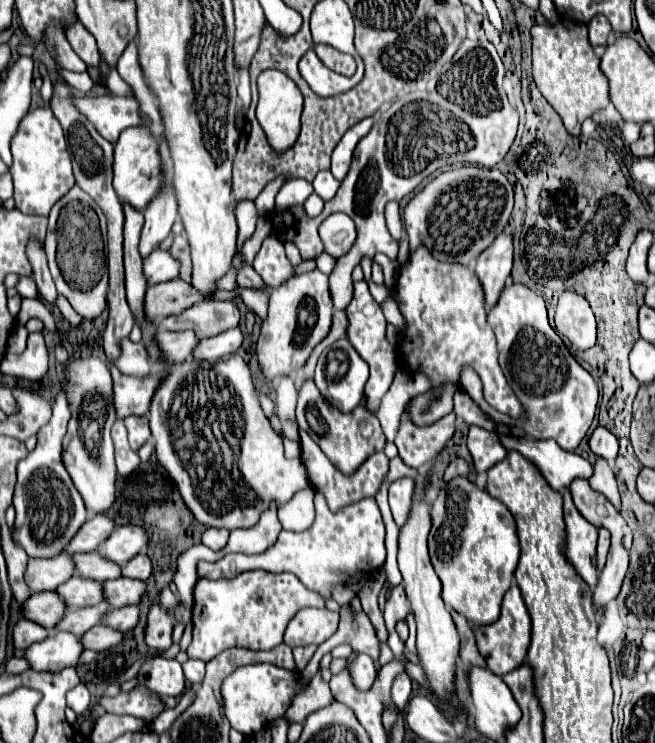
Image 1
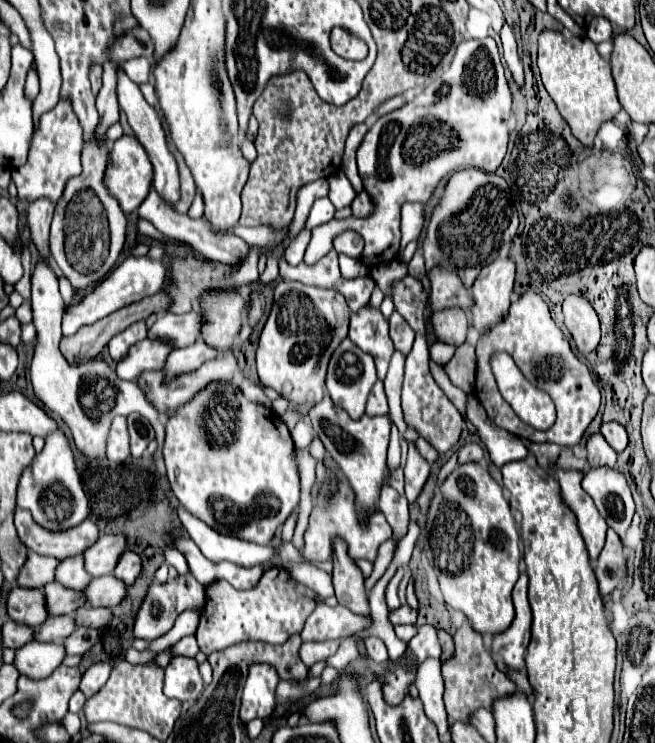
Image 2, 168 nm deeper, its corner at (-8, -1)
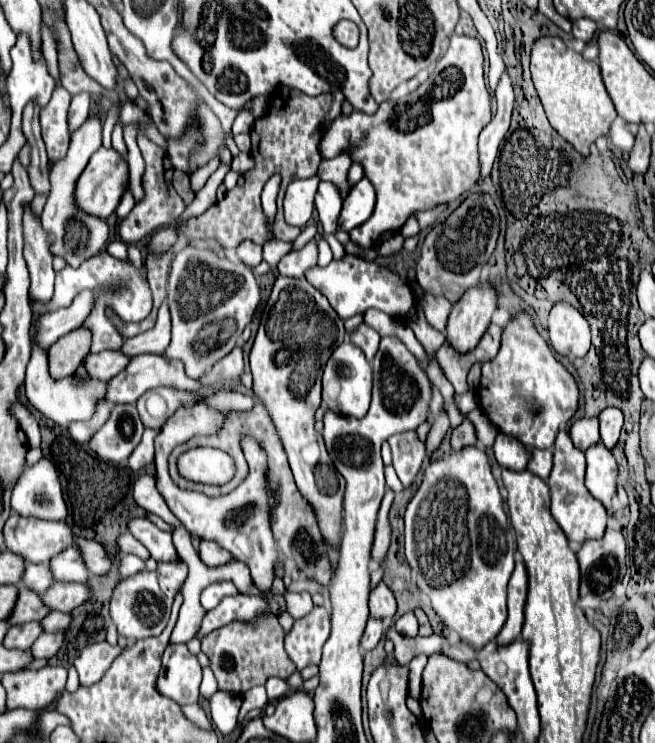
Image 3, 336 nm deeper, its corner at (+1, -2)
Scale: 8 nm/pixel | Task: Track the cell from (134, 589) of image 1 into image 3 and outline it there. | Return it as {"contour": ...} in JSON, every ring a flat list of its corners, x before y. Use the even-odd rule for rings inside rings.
{"contour":[[57,581,55,585,51,585,51,591,43,593,43,603,47,603,47,607,51,607,53,611,69,613,75,607,91,601,91,597,93,597,93,589,87,583]]}

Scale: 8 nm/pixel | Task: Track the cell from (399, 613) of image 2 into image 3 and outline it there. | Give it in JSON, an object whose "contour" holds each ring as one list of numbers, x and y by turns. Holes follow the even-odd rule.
{"contour":[[379,583,379,587,375,587,371,591,369,609,371,609,371,617,375,617,375,619,385,619,385,621,393,619,393,615,397,611,397,601,385,583]]}

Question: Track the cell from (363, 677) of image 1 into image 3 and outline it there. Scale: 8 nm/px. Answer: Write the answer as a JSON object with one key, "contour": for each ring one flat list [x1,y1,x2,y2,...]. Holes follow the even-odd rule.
{"contour":[[369,617,367,627,365,627,365,633,361,637,361,651,363,653,373,651,377,647,377,643,381,641,381,637,383,637,383,621]]}

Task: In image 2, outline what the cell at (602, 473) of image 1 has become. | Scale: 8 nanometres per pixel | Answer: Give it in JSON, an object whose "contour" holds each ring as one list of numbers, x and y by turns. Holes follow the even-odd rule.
{"contour":[[600,432,592,434,588,440,586,440,586,460,588,460,588,466,590,468,596,468,596,466,616,466,616,452,614,448,604,440,604,436]]}

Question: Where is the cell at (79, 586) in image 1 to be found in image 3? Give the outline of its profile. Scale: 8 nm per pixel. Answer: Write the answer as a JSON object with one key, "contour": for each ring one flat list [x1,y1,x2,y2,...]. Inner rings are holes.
{"contour":[[19,585,19,603,15,605,15,615,11,615,11,621,7,619,7,623,21,625,29,621,41,621,49,611,51,609,43,603,39,593,31,591,25,585]]}

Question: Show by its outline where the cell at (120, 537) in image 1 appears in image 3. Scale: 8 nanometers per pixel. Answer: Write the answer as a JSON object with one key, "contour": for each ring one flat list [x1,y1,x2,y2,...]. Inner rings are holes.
{"contour":[[77,545,69,547,67,551,63,551,63,555,57,555,55,559,51,559,49,565,51,565,51,571,53,571,57,581,87,583,87,579,89,579,87,565,85,565,83,555,81,555]]}

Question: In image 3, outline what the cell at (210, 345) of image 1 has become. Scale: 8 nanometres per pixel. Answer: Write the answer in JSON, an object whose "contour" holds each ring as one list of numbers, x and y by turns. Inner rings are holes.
{"contour":[[137,355,137,357,131,359,131,363,127,365,125,371,115,375,115,379,111,379,107,383,107,399,113,401,113,403,135,403,145,391,151,391,151,389,157,389,157,387,195,391,199,385,185,375,181,361,167,359,163,355]]}

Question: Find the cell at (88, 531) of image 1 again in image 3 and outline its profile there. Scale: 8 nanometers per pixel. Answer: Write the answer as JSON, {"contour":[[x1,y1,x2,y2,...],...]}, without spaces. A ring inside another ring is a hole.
{"contour":[[13,511,5,523,5,545,9,551,23,555,27,563,49,563,55,555,73,545,73,531,65,521,43,521,37,517,23,517]]}

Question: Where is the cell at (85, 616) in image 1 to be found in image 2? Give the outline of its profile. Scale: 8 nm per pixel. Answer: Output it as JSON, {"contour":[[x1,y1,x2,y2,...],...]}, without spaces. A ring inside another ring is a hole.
{"contour":[[50,616,48,622,44,622,44,626,34,628,34,640,62,644,64,638,68,638,74,632,74,628,76,624,72,616]]}

